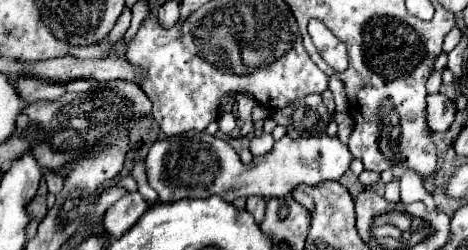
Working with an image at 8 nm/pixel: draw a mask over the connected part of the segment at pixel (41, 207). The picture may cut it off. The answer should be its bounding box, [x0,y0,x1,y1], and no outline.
[28,176,48,218]

